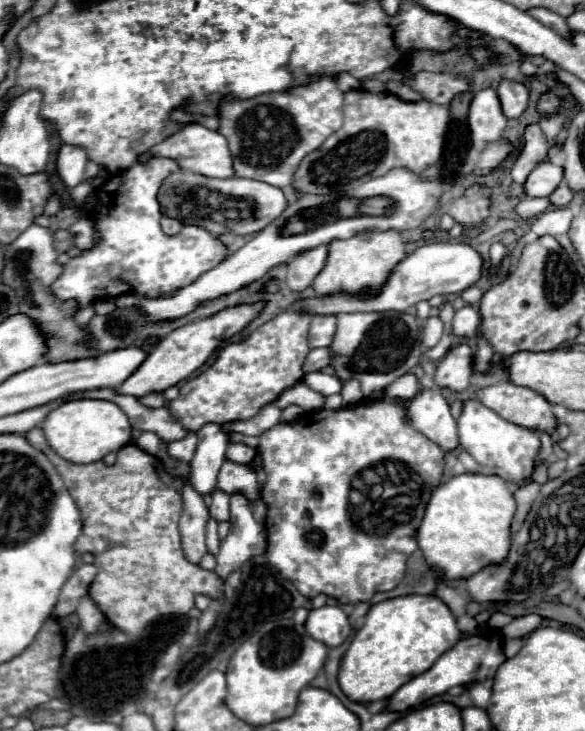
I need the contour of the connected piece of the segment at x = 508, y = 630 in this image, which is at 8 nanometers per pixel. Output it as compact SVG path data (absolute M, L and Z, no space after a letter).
M525 614L525 616L519 616L519 618L513 618L513 622L509 626L505 626L501 630L503 638L521 638L521 636L527 636L531 634L533 630L537 630L541 626L543 618L539 614Z

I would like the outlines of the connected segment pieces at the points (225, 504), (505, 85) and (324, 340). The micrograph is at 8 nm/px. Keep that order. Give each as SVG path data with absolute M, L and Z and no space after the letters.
M215 490L209 512L217 522L229 522L229 518L231 518L231 514L229 514L229 494L225 494L223 490Z
M503 80L501 86L497 88L499 98L501 98L501 106L503 106L503 114L507 118L519 118L527 104L529 104L529 88L521 82L511 82L511 80Z
M317 314L311 320L311 328L309 328L309 346L311 348L321 348L321 346L329 346L335 334L335 326L337 326L337 316L335 314Z

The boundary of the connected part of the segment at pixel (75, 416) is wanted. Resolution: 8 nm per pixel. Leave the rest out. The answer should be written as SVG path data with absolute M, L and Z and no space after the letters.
M81 398L81 400L63 402L59 408L55 408L47 416L41 428L43 426L45 426L47 442L51 444L51 448L61 458L75 462L75 464L89 464L89 462L103 460L109 452L123 448L133 438L133 428L125 412L117 404L107 402L107 400Z

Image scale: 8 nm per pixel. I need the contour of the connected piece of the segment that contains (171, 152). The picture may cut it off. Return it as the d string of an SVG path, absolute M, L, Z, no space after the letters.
M191 124L183 130L179 130L177 134L169 136L165 142L153 146L149 152L145 152L143 156L139 156L139 162L147 162L151 156L167 156L179 162L179 166L183 170L191 170L195 174L203 174L209 178L233 178L235 170L233 170L233 158L227 146L227 138L219 132L207 130L201 124Z

